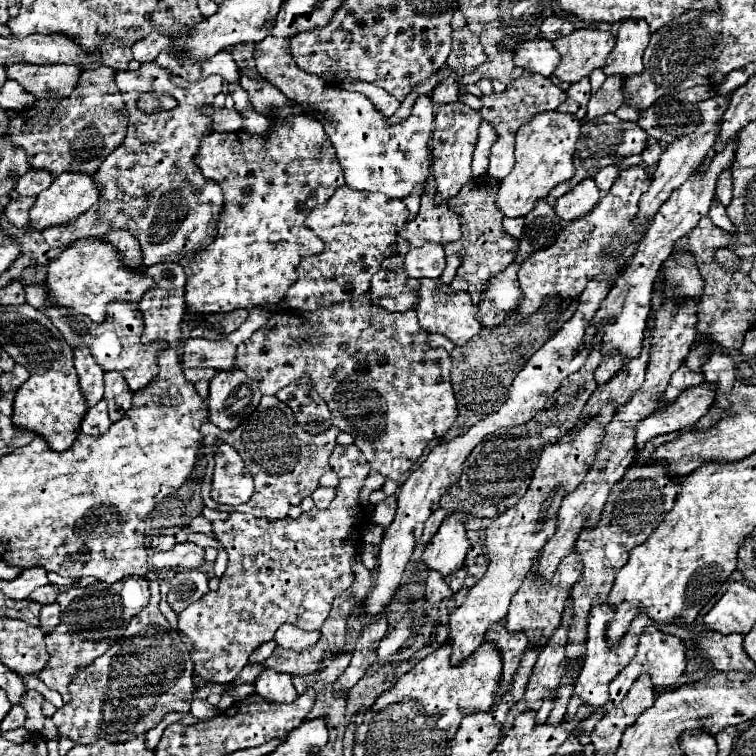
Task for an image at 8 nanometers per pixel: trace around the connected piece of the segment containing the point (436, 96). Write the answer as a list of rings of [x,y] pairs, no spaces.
[[[447,77],[441,85],[437,85],[435,91],[433,91],[433,95],[431,95],[431,99],[433,99],[433,103],[439,103],[439,105],[457,101],[459,99],[459,87],[457,87],[455,79]]]

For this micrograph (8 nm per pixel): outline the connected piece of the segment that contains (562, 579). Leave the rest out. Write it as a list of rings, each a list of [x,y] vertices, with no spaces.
[[[571,553],[561,561],[553,581],[543,581],[543,585],[535,585],[535,581],[531,581],[531,573],[529,573],[529,577],[523,579],[523,585],[519,587],[519,593],[515,593],[515,597],[511,601],[509,615],[507,615],[507,631],[509,633],[519,633],[519,631],[525,633],[529,639],[529,647],[543,647],[551,639],[555,629],[559,627],[565,603],[571,595],[573,585],[579,579],[581,579],[581,573],[579,573],[577,553]]]

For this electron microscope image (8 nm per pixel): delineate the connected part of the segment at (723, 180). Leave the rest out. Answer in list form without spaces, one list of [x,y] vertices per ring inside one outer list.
[[[727,167],[719,179],[717,179],[717,199],[721,203],[725,203],[725,207],[731,203],[733,199],[733,175],[731,175],[731,167]]]

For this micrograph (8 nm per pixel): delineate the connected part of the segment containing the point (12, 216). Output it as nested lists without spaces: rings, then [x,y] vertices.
[[[17,197],[13,201],[9,201],[3,209],[3,215],[9,223],[13,223],[17,229],[27,229],[27,221],[29,221],[29,209],[33,205],[33,197]]]

